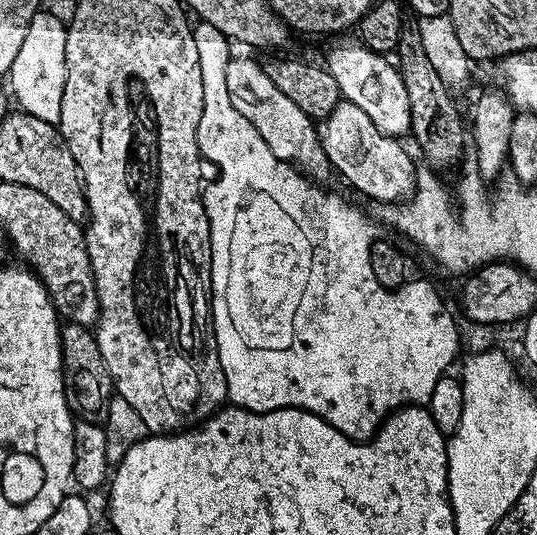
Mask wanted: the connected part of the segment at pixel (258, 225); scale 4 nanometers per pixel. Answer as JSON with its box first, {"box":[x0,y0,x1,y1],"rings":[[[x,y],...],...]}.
{"box":[193,24,463,442],"rings":[[[193,24],[195,46],[199,46],[199,66],[203,70],[203,114],[199,117],[197,127],[197,145],[202,157],[217,167],[217,177],[206,183],[203,188],[205,213],[209,219],[211,234],[211,300],[216,307],[212,309],[213,333],[219,350],[219,366],[223,366],[223,378],[227,378],[228,399],[238,408],[246,408],[252,412],[270,412],[280,408],[305,408],[319,418],[323,418],[335,430],[339,430],[350,440],[368,442],[377,434],[377,429],[385,423],[390,412],[396,412],[402,406],[428,405],[435,384],[450,371],[453,359],[457,356],[457,347],[463,342],[460,331],[453,336],[345,336],[345,324],[353,324],[353,312],[357,312],[357,300],[353,300],[353,288],[357,288],[357,276],[365,276],[371,270],[369,261],[369,245],[378,235],[377,228],[369,221],[365,212],[360,212],[353,204],[348,204],[341,196],[333,192],[324,192],[320,183],[314,182],[293,165],[275,158],[267,142],[259,138],[259,130],[235,110],[231,102],[231,94],[227,94],[227,62],[231,58],[230,45],[225,35],[215,26]]]}

